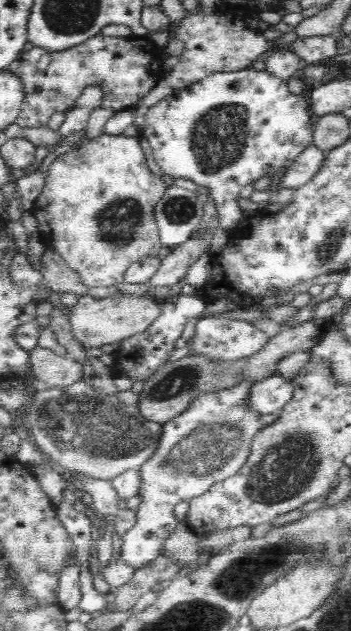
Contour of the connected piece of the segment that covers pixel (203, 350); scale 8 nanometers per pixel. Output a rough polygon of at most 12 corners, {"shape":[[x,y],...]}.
{"shape":[[246,320],[196,321],[192,354],[234,359],[270,338]]}

